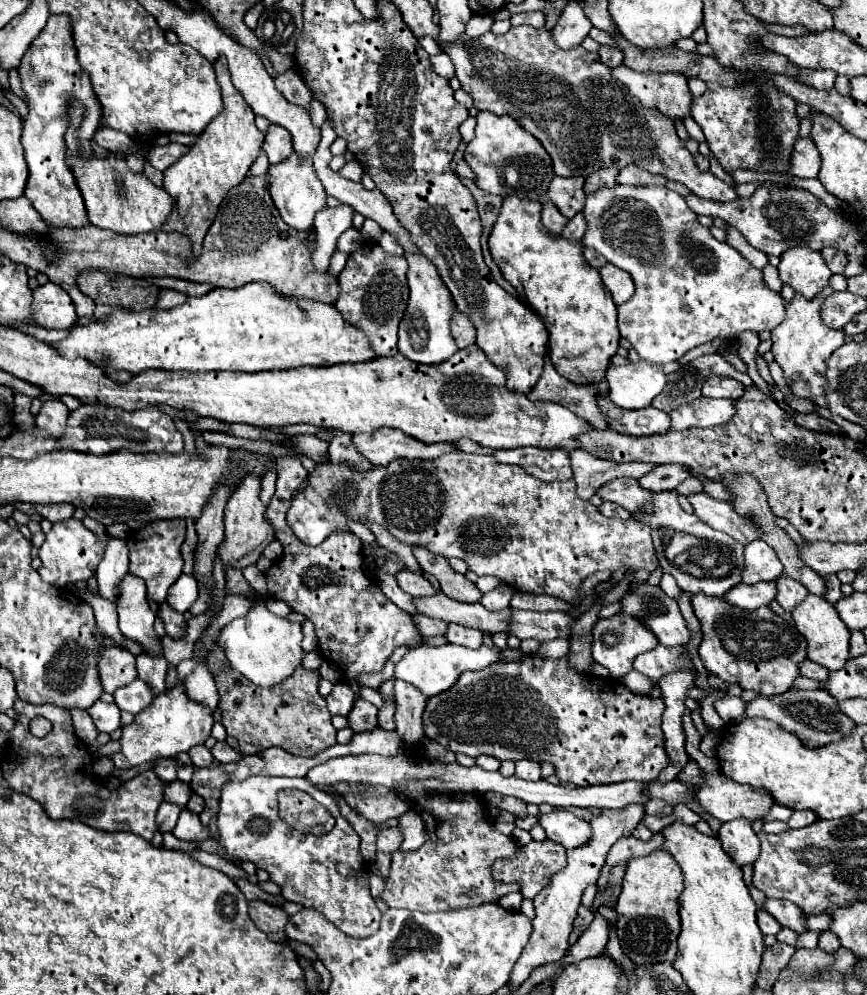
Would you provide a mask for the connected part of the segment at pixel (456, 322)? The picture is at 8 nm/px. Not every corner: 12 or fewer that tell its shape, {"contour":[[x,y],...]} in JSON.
{"contour":[[459,311],[453,315],[451,335],[459,349],[475,343],[473,323]]}

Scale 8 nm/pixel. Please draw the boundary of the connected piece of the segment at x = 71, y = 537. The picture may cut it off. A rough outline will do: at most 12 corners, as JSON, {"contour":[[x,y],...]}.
{"contour":[[71,517],[39,549],[39,575],[55,587],[87,581],[105,539]]}

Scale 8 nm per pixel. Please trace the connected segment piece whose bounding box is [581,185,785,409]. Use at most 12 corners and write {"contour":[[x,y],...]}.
{"contour":[[679,193],[587,195],[581,243],[627,271],[643,361],[609,397],[649,407],[661,363],[773,331],[781,293]]}

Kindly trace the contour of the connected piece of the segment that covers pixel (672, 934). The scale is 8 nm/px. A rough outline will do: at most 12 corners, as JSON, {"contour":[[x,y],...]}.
{"contour":[[657,849],[627,863],[617,937],[635,965],[673,963],[683,873]]}

